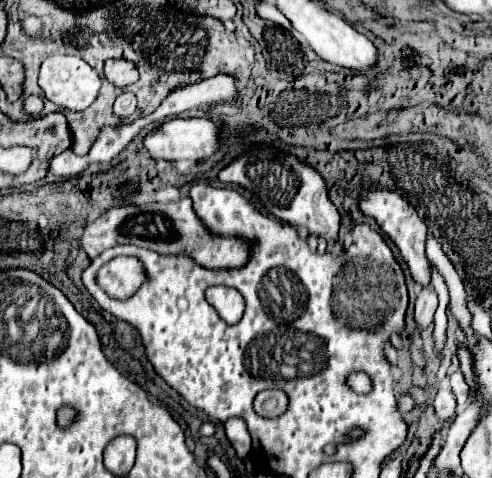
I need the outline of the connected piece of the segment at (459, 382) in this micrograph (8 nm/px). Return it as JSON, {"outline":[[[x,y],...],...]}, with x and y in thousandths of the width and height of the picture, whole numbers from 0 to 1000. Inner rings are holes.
{"outline":[[[925,776],[917,785],[917,818],[921,818],[933,851],[945,851],[953,843],[953,805],[945,801],[945,789],[937,785],[937,776]]]}

